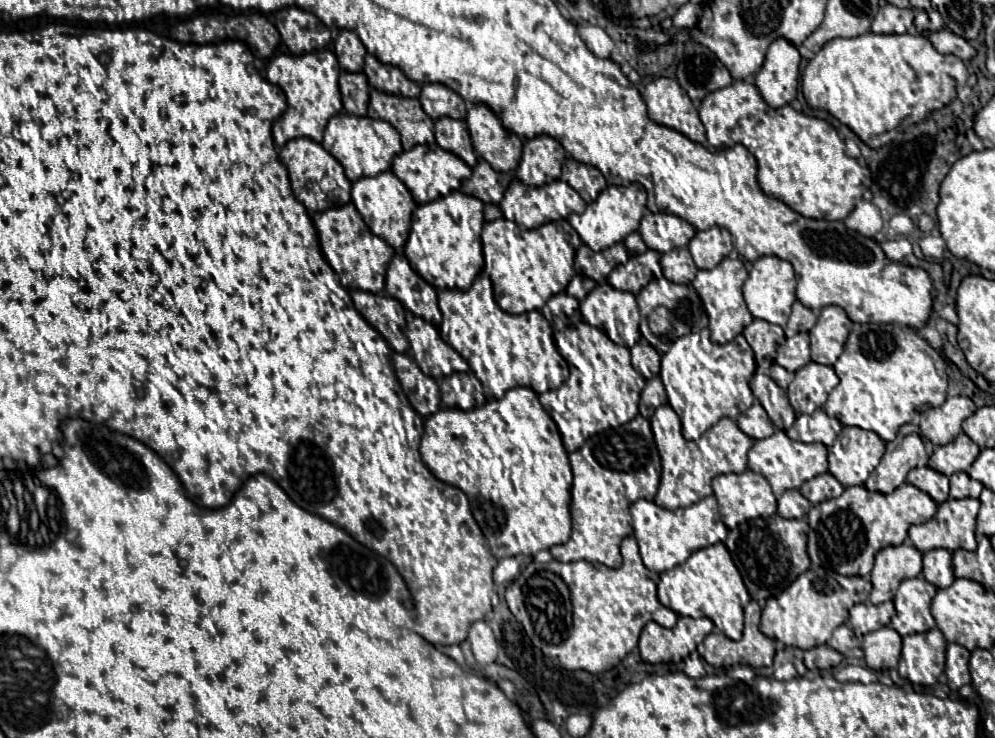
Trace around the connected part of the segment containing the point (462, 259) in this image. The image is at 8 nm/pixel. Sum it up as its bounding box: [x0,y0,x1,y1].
[405,190,483,290]

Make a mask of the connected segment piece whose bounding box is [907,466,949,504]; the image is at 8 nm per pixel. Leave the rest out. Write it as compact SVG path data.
M929 466L913 468L907 474L907 482L917 486L919 490L923 490L925 494L929 494L937 504L941 504L941 502L945 502L949 498L949 492L941 490L941 480L943 480L943 476L937 470L929 468Z

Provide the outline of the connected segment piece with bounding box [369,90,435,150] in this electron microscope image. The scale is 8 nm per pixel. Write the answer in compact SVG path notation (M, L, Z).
M371 90L369 118L389 122L401 134L403 150L409 150L417 144L435 142L433 120L423 112L417 98Z

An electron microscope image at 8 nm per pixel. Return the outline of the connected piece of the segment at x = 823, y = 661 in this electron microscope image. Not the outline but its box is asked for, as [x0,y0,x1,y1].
[804,646,843,670]

